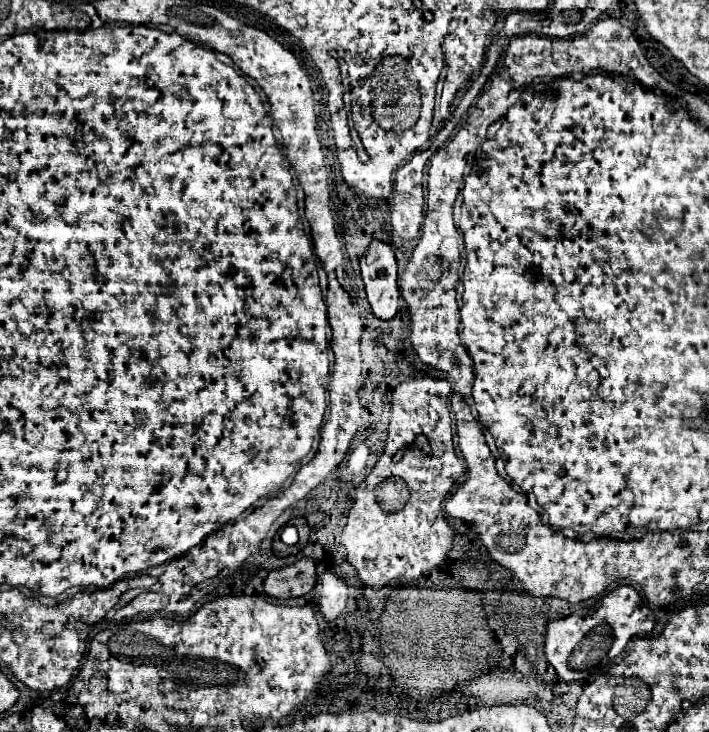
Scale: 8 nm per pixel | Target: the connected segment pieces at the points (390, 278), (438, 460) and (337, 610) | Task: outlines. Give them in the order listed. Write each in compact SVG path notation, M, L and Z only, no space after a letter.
M373 240L361 256L361 276L371 310L381 320L391 320L401 308L397 286L397 260L389 244Z
M409 378L393 390L393 416L389 424L389 438L385 450L373 472L357 488L349 520L343 530L343 546L347 560L357 568L365 586L381 590L391 580L419 580L429 570L443 564L453 544L453 526L443 516L443 501L455 484L452 474L463 473L464 466L455 456L453 428L447 408L451 388L447 380L437 378Z
M331 572L321 574L319 584L321 584L321 592L319 592L319 600L317 600L317 610L321 612L321 616L327 624L333 624L339 618L339 614L343 614L343 610L345 610L347 584Z

